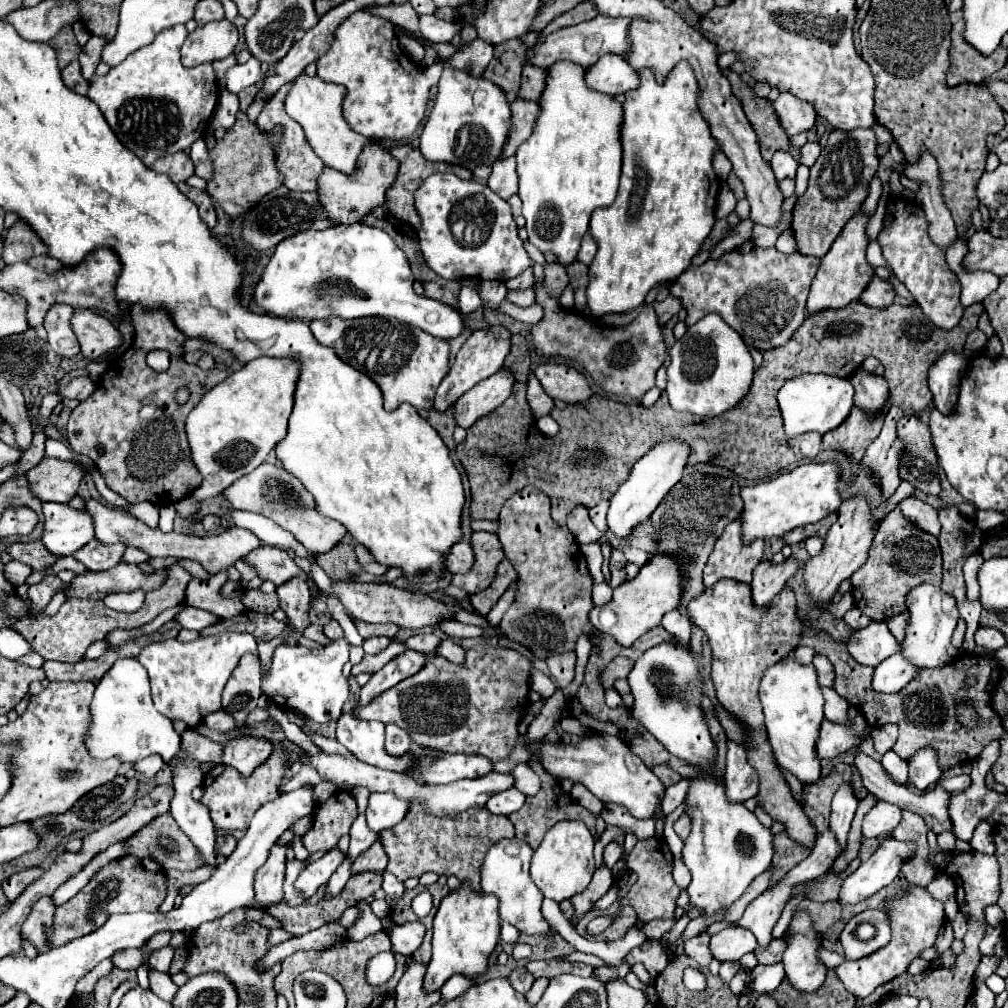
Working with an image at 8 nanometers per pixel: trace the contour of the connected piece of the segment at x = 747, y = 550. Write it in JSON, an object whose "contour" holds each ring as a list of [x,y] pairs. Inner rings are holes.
{"contour":[[[739,516],[735,522],[729,522],[725,526],[725,532],[719,536],[719,540],[709,556],[709,562],[705,564],[703,584],[711,586],[721,578],[733,578],[733,580],[749,584],[753,578],[753,568],[763,558],[763,548],[765,548],[765,540],[753,540],[753,544],[741,544],[741,516]]]}

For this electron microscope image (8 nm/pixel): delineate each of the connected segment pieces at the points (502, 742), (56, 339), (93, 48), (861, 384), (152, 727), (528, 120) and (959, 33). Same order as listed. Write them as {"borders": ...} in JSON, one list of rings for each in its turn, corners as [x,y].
{"borders":[[[[477,644],[465,652],[465,662],[455,664],[439,654],[427,656],[425,668],[421,672],[409,676],[401,684],[385,690],[377,700],[357,710],[361,720],[379,720],[383,724],[397,724],[405,728],[415,744],[431,746],[445,752],[461,752],[461,754],[481,754],[491,758],[493,762],[505,760],[511,756],[513,748],[519,742],[519,722],[529,708],[529,676],[531,676],[531,660],[521,652],[503,646]]],[[[59,304],[59,306],[53,306],[45,318],[45,330],[49,332],[49,344],[53,352],[57,352],[61,358],[73,358],[81,354],[79,340],[71,328],[73,312],[75,310],[71,306]]],[[[91,36],[89,42],[83,46],[81,54],[79,54],[79,62],[81,62],[81,72],[87,80],[93,78],[93,72],[97,68],[97,64],[101,62],[101,50],[105,48],[107,40],[103,36]]],[[[857,368],[857,372],[849,376],[849,382],[855,388],[855,404],[861,410],[873,414],[885,406],[889,388],[883,376],[873,376],[869,372],[863,372],[863,368]]],[[[137,658],[117,660],[99,680],[91,702],[91,728],[85,744],[97,760],[119,756],[123,762],[137,762],[151,754],[161,754],[165,762],[171,762],[179,752],[181,738],[173,730],[173,722],[153,708],[149,676]]],[[[517,98],[511,104],[511,110],[513,110],[513,132],[509,142],[505,144],[503,158],[513,156],[519,144],[523,144],[529,138],[529,132],[533,132],[533,124],[537,122],[537,112],[541,112],[537,100],[533,102],[533,100],[521,100],[521,98]]],[[[965,20],[953,24],[953,46],[951,46],[951,72],[947,74],[947,84],[957,86],[961,82],[981,84],[993,72],[1001,70],[1007,64],[1007,48],[999,44],[999,48],[983,56],[963,38]]]]}

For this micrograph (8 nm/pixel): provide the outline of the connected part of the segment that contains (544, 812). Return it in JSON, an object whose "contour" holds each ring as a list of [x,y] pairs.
{"contour":[[[537,754],[529,760],[529,764],[531,764],[531,768],[539,774],[539,778],[541,778],[541,790],[539,790],[535,796],[527,798],[527,802],[523,804],[523,808],[521,808],[519,812],[509,814],[509,820],[511,820],[511,822],[515,824],[515,828],[519,830],[519,840],[525,840],[533,850],[537,850],[537,846],[541,844],[545,832],[547,832],[551,826],[555,826],[557,822],[561,822],[561,820],[581,820],[581,822],[585,822],[585,824],[589,826],[593,838],[597,840],[597,830],[595,830],[597,816],[595,816],[593,812],[589,812],[587,808],[583,808],[581,804],[577,804],[577,802],[571,798],[571,794],[567,794],[567,808],[561,806],[559,796],[557,796],[557,790],[555,790],[555,786],[559,786],[559,780],[557,780],[555,776],[549,776],[549,772],[545,772],[545,768],[541,766],[541,760],[539,760]]]}

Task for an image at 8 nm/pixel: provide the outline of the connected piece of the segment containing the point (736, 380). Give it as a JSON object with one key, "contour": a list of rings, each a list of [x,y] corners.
{"contour":[[[717,314],[701,318],[669,350],[671,364],[667,366],[667,398],[673,410],[695,416],[723,414],[733,408],[747,392],[753,380],[755,364],[747,344],[725,320]]]}

